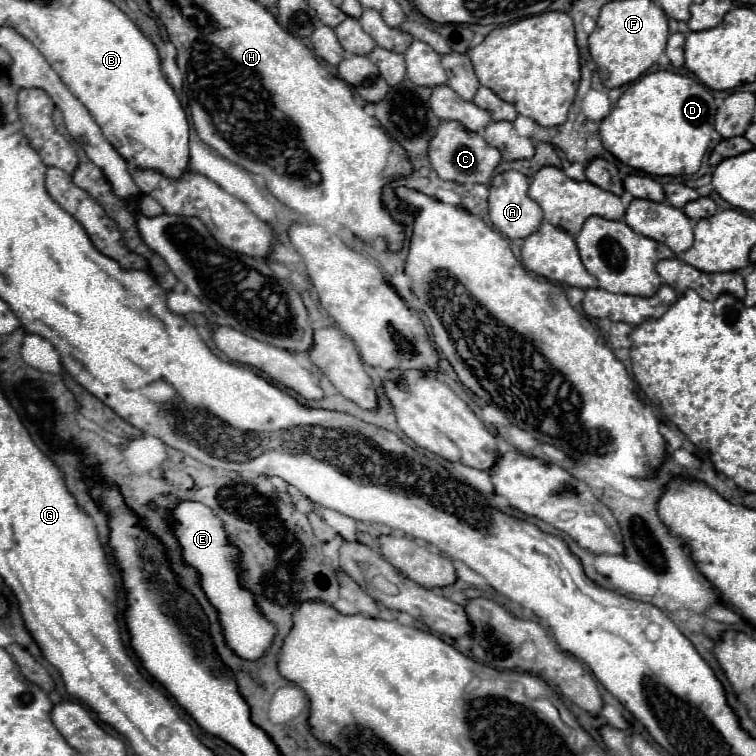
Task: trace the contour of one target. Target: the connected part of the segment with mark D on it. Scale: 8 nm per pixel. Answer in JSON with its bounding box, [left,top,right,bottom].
[600,72,716,176]

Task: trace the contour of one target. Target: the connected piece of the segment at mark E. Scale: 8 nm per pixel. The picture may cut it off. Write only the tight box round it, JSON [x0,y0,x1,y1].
[172,502,274,660]

